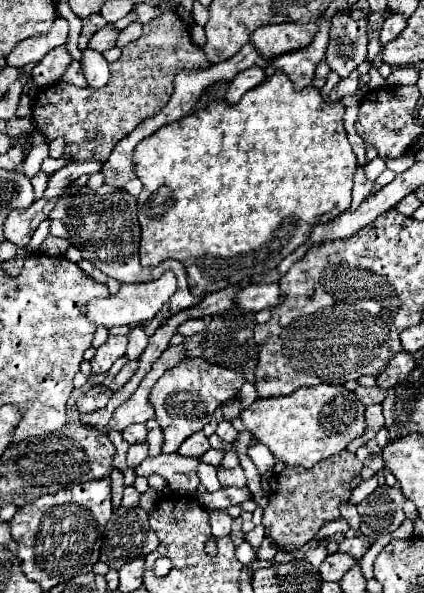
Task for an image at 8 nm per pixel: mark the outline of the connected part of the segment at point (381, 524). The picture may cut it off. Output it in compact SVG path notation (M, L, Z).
M379 485L371 495L367 495L357 505L361 515L359 531L369 537L393 533L405 519L403 499L405 497L399 487Z

